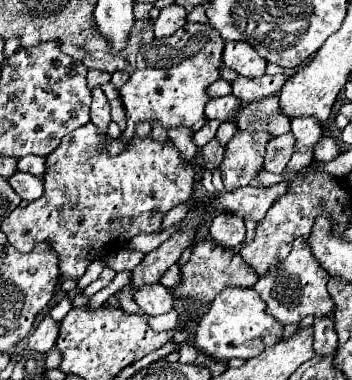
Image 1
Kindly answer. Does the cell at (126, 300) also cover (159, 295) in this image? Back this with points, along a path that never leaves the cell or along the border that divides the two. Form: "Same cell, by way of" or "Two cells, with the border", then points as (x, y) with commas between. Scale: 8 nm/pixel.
Two cells, with the border (133, 295), (135, 302), (146, 312), (146, 315)

